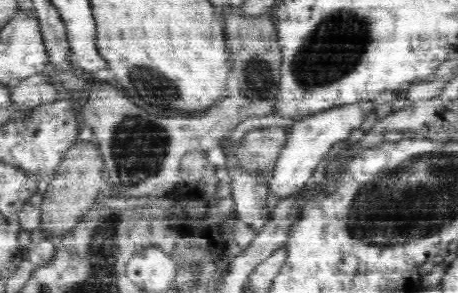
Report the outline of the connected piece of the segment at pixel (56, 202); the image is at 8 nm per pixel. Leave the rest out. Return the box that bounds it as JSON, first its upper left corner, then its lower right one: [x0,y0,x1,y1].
[40,140,105,237]

